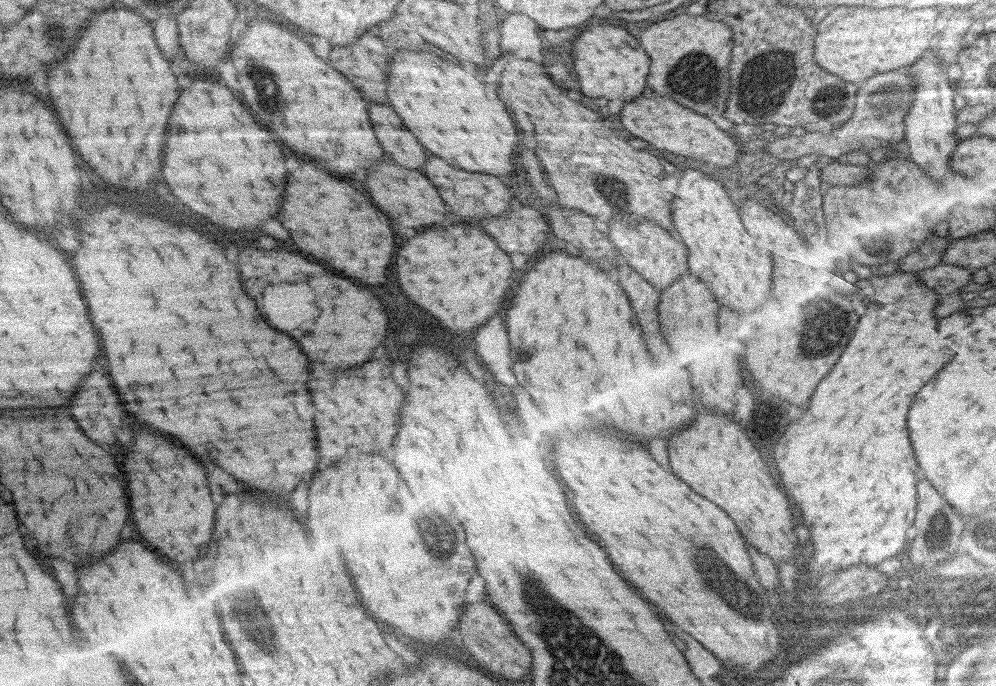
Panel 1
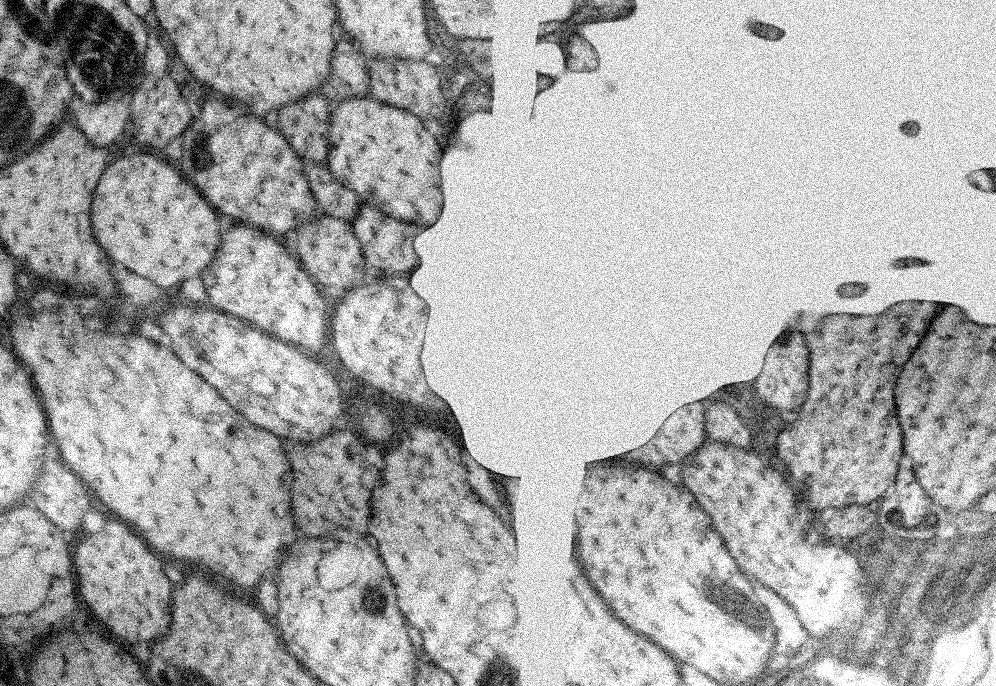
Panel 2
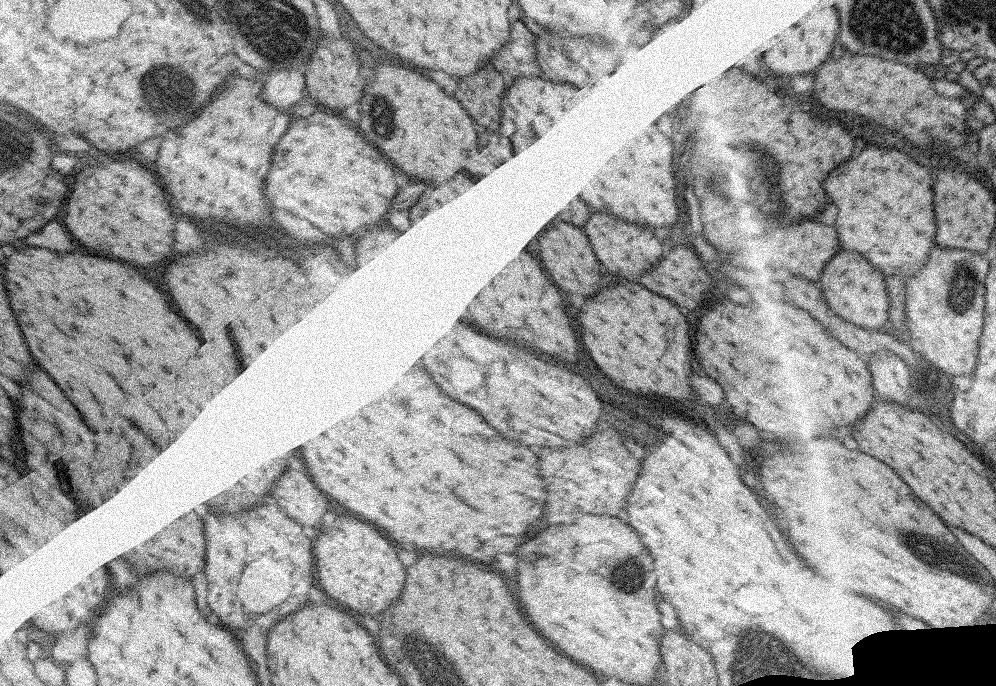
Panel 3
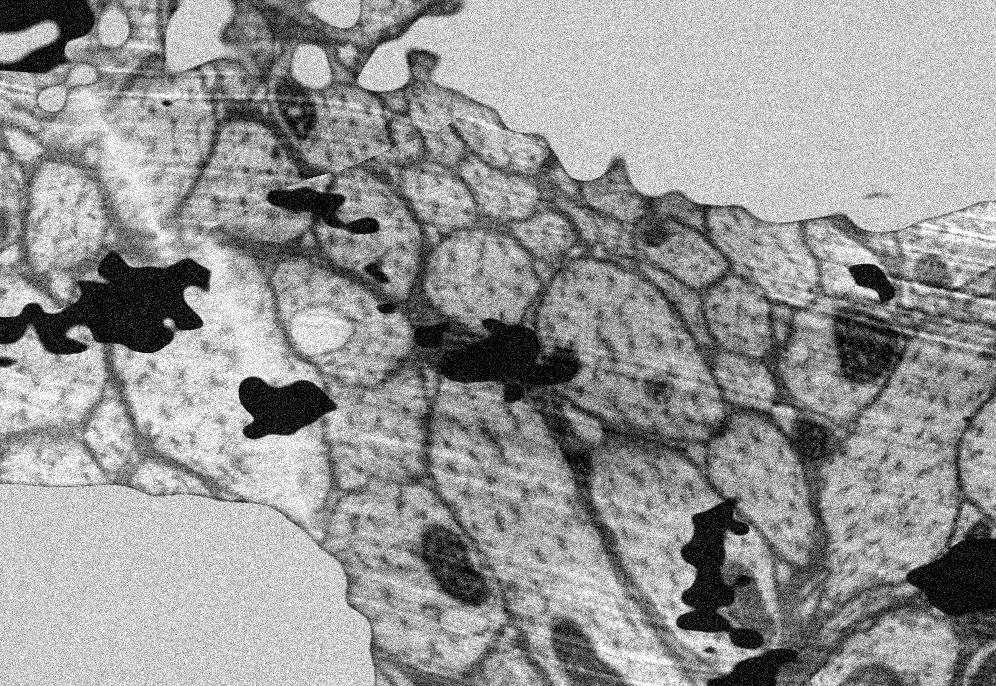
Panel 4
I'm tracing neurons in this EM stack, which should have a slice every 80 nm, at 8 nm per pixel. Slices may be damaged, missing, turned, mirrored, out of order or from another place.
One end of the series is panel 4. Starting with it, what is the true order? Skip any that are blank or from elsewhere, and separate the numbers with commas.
4, 1, 3, 2

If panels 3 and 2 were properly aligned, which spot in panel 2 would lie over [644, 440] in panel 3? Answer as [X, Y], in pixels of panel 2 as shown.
[374, 430]

